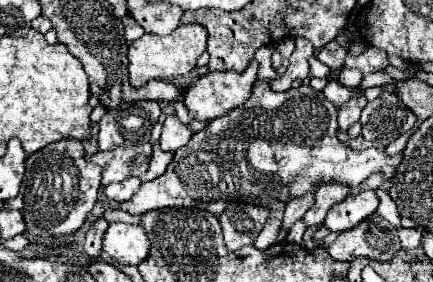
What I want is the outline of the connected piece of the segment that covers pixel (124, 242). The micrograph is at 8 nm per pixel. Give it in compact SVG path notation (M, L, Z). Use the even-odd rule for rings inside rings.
M111 223L103 239L103 251L121 265L139 265L147 259L149 249L151 243L141 225Z

